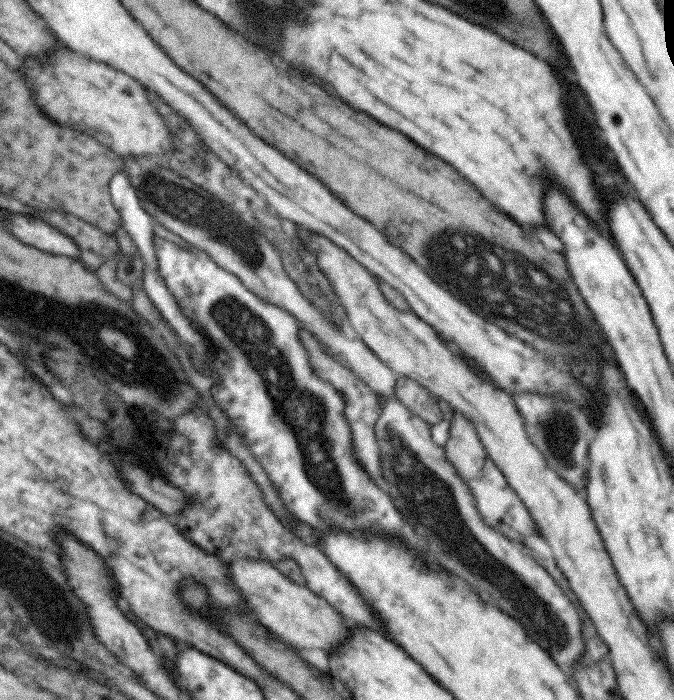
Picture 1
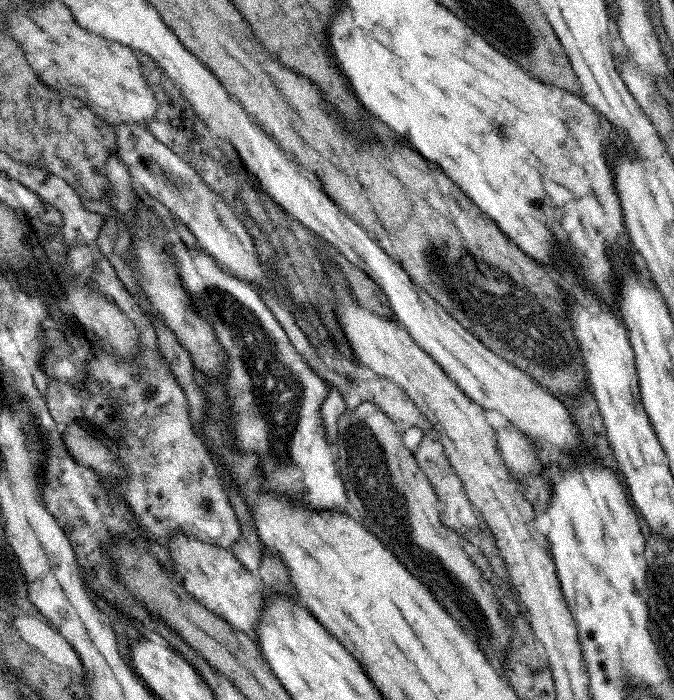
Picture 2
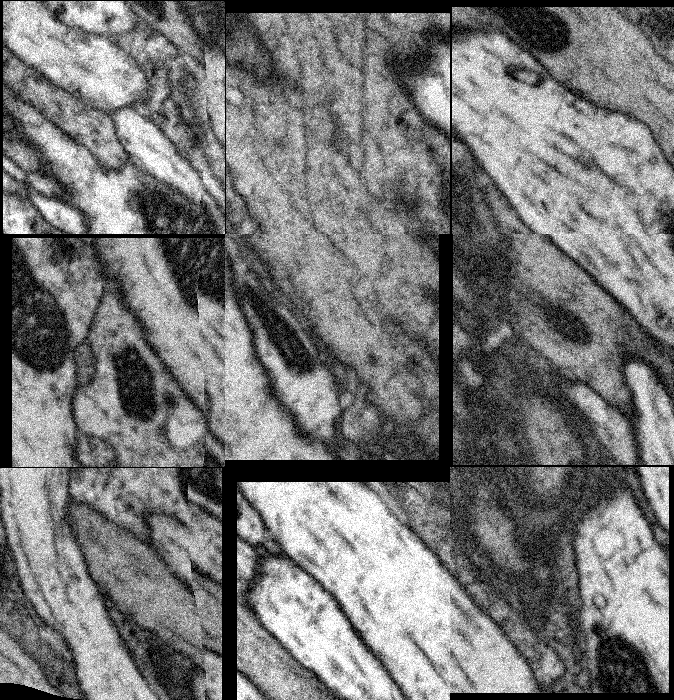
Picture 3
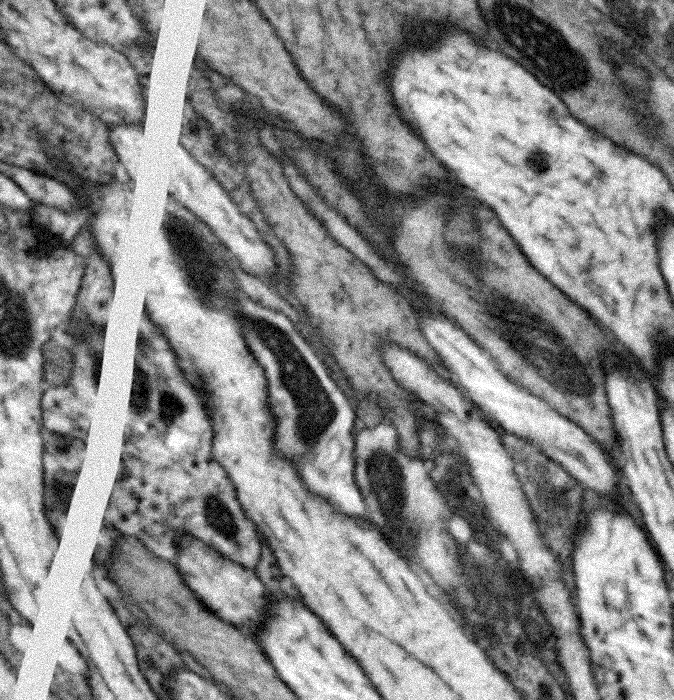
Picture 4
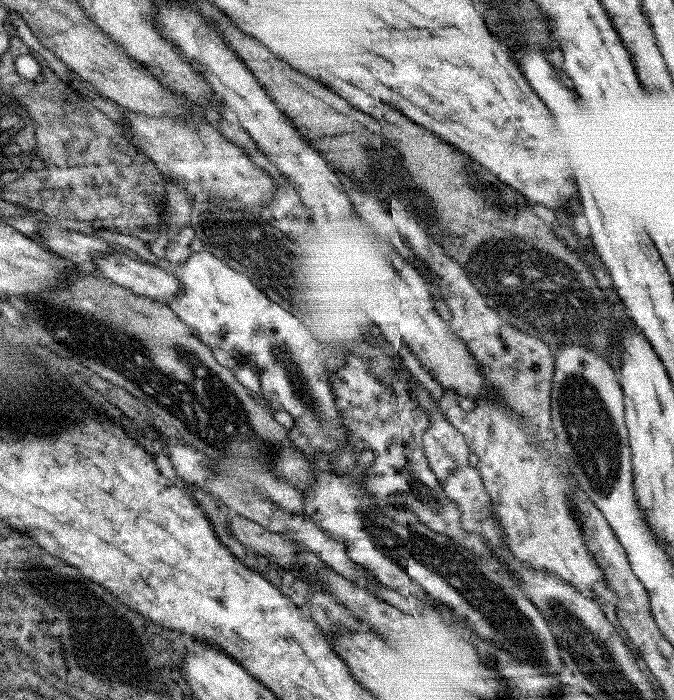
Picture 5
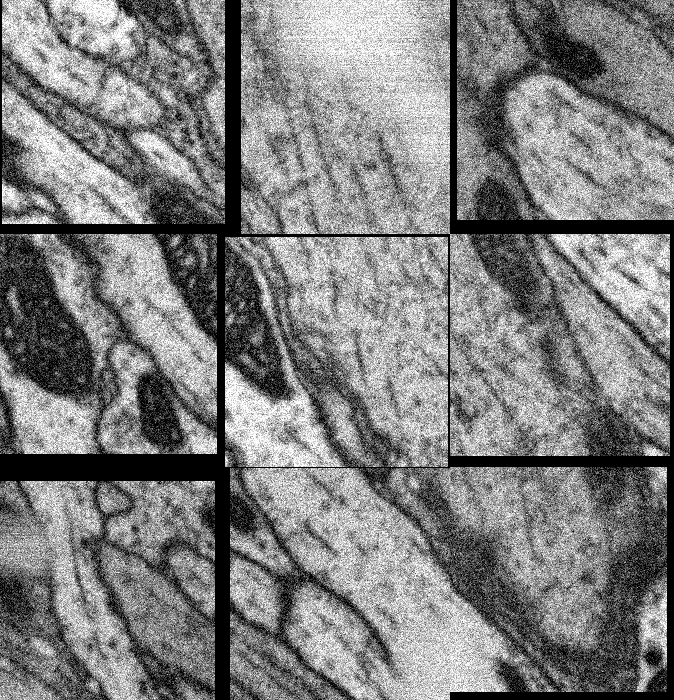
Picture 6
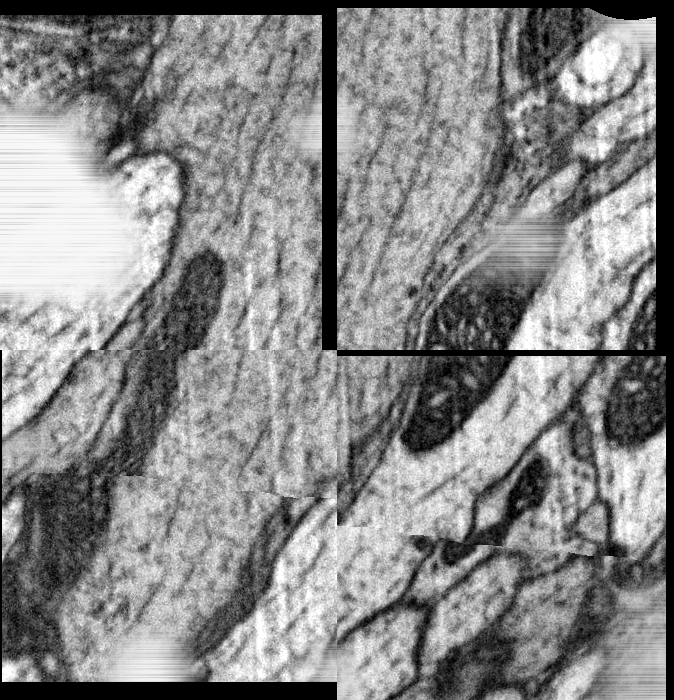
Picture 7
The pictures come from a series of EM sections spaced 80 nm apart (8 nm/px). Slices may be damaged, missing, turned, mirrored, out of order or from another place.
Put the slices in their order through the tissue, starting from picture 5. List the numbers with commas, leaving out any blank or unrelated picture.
5, 1, 2, 4, 3, 6, 7

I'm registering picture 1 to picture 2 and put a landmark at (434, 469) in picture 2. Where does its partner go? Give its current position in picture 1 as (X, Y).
(475, 463)

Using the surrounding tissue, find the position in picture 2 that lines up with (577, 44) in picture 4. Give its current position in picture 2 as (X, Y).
(534, 15)

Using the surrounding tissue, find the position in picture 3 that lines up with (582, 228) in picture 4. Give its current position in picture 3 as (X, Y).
(570, 189)

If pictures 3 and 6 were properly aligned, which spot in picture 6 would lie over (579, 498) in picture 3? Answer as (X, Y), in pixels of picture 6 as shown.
(624, 540)

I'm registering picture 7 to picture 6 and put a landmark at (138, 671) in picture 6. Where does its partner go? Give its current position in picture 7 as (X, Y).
(538, 696)

